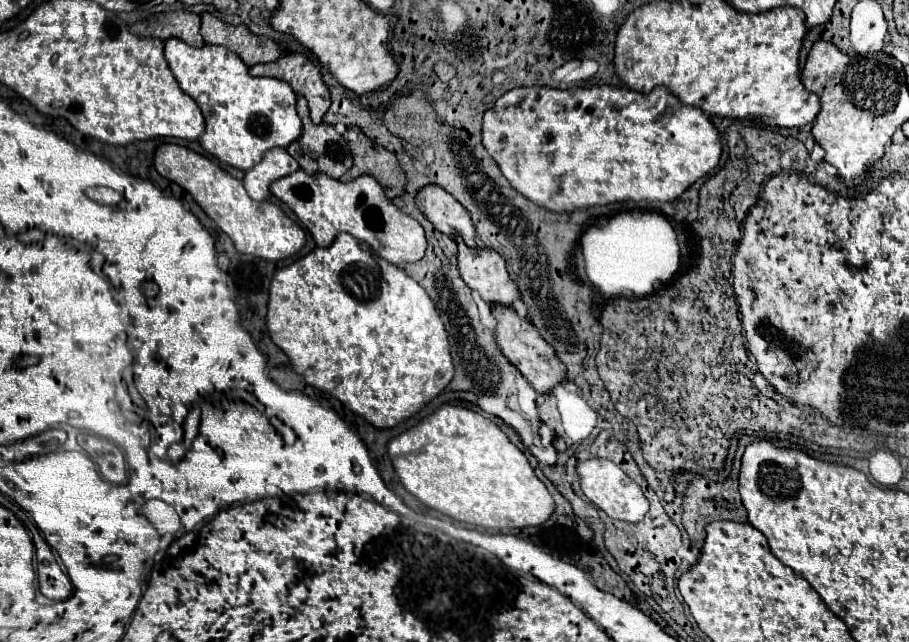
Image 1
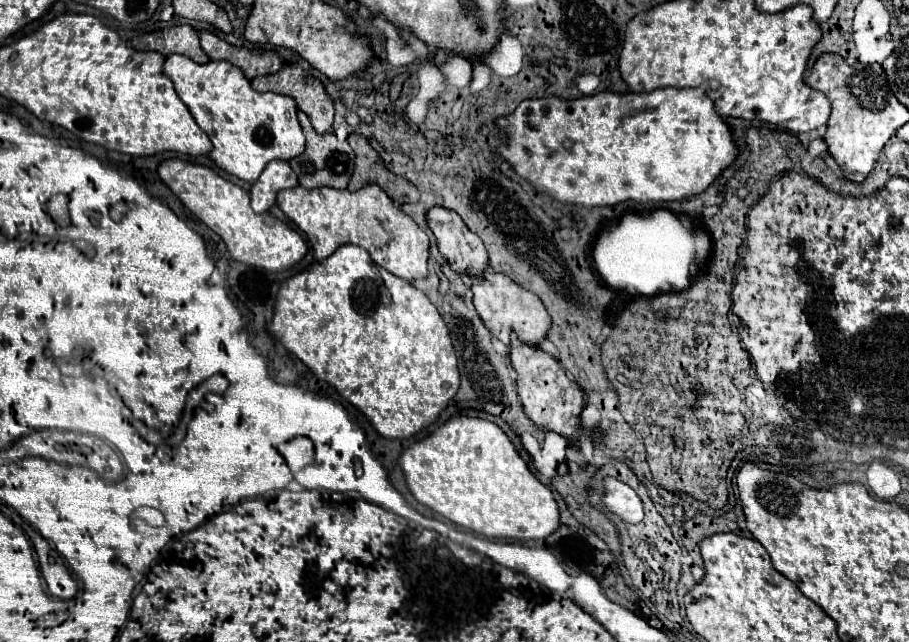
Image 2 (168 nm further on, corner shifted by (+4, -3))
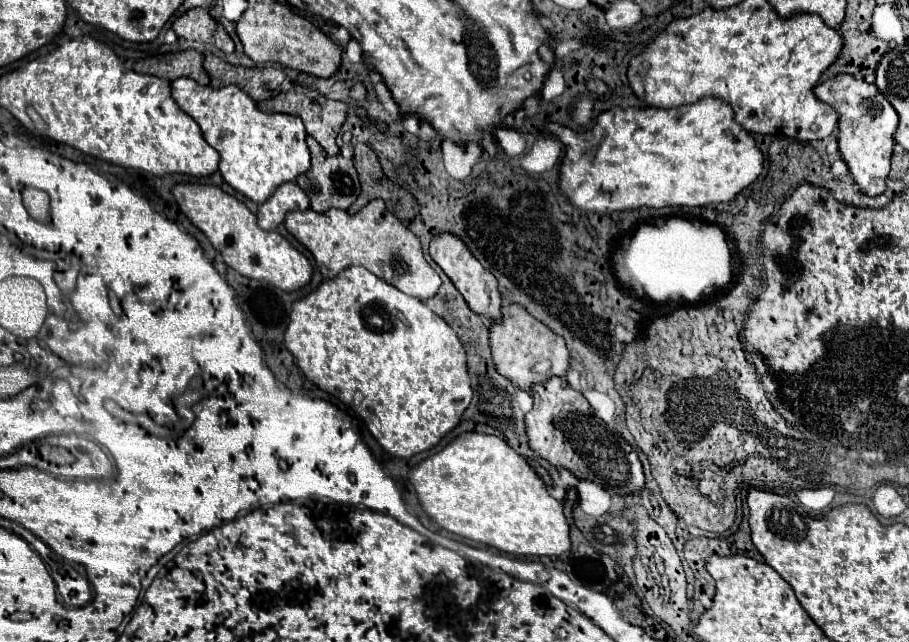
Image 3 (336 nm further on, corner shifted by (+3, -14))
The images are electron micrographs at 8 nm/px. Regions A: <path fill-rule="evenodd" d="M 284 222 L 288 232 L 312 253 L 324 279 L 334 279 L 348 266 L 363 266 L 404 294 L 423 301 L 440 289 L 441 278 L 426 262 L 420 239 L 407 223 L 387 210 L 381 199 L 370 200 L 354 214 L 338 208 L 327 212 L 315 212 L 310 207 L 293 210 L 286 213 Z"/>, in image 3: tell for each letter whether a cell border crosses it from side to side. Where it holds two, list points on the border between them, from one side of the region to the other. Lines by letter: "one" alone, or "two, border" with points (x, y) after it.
A: one

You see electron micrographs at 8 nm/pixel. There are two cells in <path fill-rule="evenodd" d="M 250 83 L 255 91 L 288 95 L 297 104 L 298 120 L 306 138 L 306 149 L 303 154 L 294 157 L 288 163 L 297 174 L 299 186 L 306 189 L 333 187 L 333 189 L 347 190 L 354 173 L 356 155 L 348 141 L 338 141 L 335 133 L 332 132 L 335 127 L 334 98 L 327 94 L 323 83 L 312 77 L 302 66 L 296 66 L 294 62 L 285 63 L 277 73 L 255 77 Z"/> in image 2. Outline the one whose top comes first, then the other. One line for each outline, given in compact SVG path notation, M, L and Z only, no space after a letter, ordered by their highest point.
M285 63L281 70L270 75L262 75L250 80L252 89L258 92L272 92L280 95L288 95L295 100L298 110L301 110L319 134L330 132L335 127L334 98L327 94L327 90L320 80L315 79L302 66L293 63Z
M298 110L298 120L306 138L306 149L299 157L288 161L293 172L297 174L299 186L306 189L319 189L319 187L333 187L333 189L347 190L351 176L354 173L355 152L348 141L338 141L335 133L330 131L319 134L315 131L307 115Z

